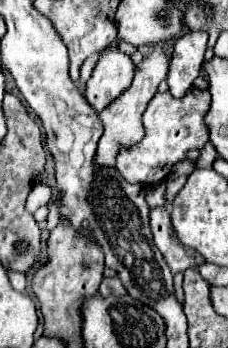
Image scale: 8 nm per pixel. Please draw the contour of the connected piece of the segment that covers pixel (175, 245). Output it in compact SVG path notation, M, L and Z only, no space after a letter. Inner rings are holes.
M156 207L150 211L150 227L154 235L154 243L164 255L164 261L170 265L172 273L184 273L186 269L194 269L204 263L204 259L190 247L182 245L174 233L170 211L164 207Z

